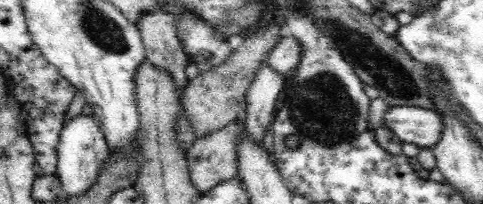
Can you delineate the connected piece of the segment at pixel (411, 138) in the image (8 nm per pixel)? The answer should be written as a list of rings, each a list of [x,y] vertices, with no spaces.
[[[418,106],[388,107],[381,125],[403,143],[429,149],[438,143],[444,131],[444,122],[438,113]]]

